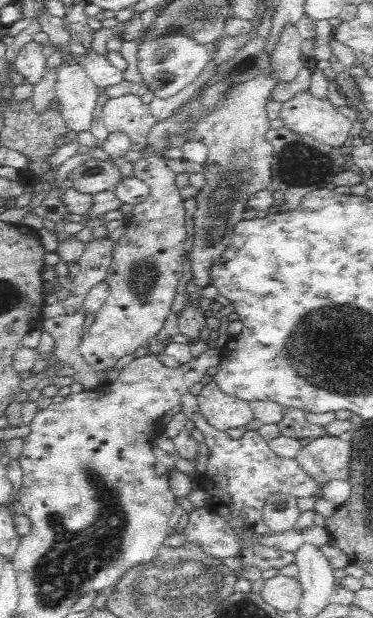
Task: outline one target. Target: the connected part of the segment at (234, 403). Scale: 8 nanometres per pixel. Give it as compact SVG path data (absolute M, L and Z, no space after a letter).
M215 381L209 382L201 390L198 404L203 417L219 430L247 427L254 419L249 401L227 396Z

